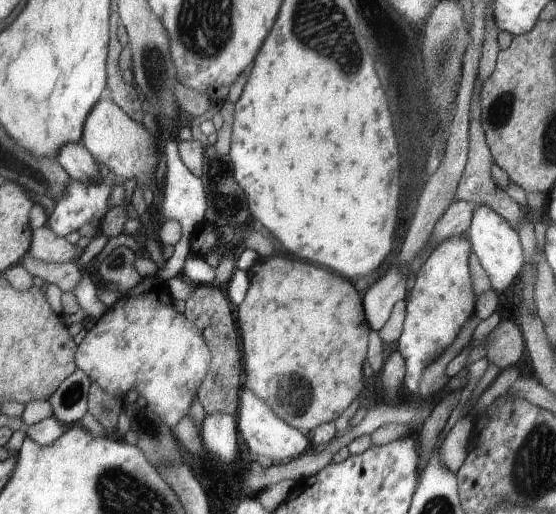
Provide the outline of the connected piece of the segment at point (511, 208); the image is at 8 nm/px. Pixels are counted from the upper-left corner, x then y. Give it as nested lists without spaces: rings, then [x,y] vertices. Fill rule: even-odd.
[[[475,76],[473,83],[473,92],[469,103],[469,122],[468,122],[468,139],[469,148],[467,151],[467,160],[463,167],[460,179],[456,184],[456,189],[453,195],[454,201],[464,200],[465,202],[475,202],[479,205],[488,206],[495,212],[499,213],[511,226],[516,230],[519,222],[523,219],[522,212],[516,201],[512,200],[504,189],[498,187],[493,182],[491,176],[491,165],[493,159],[490,152],[490,146],[486,143],[484,130],[480,123],[480,106],[479,106],[479,89],[482,85],[481,81]]]

